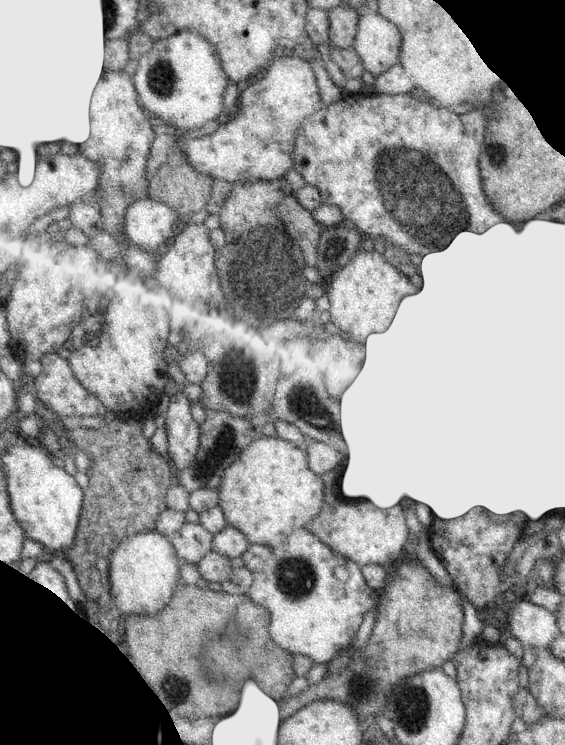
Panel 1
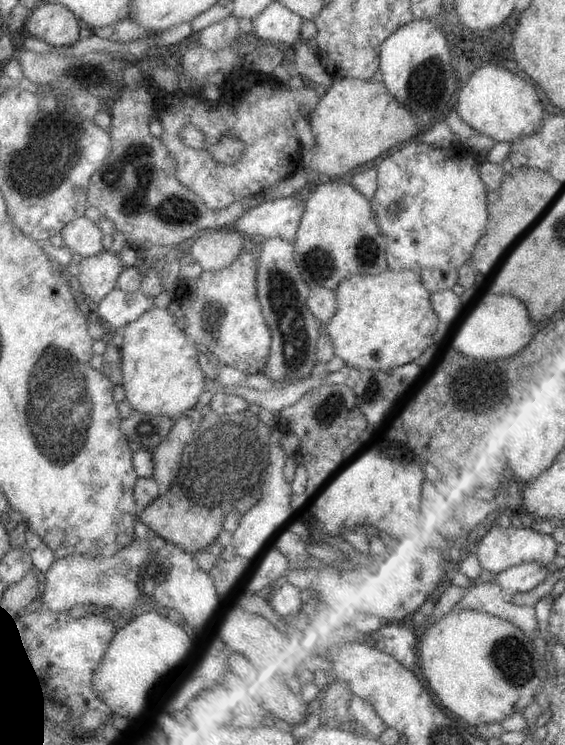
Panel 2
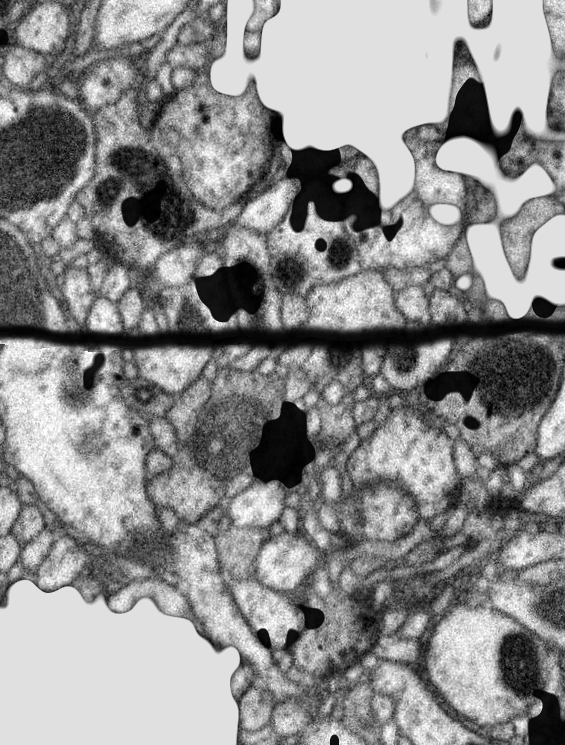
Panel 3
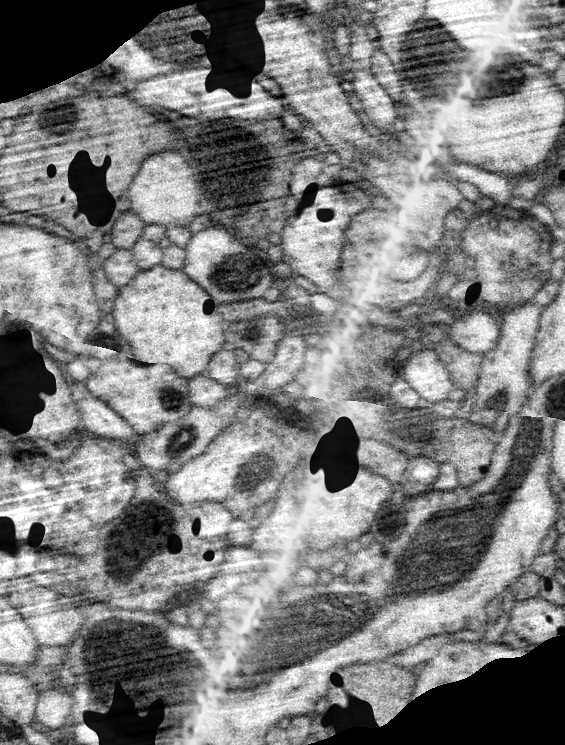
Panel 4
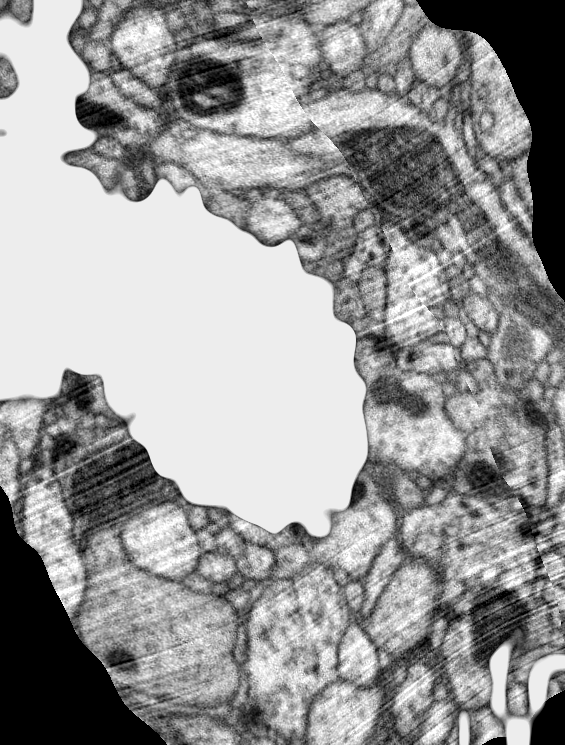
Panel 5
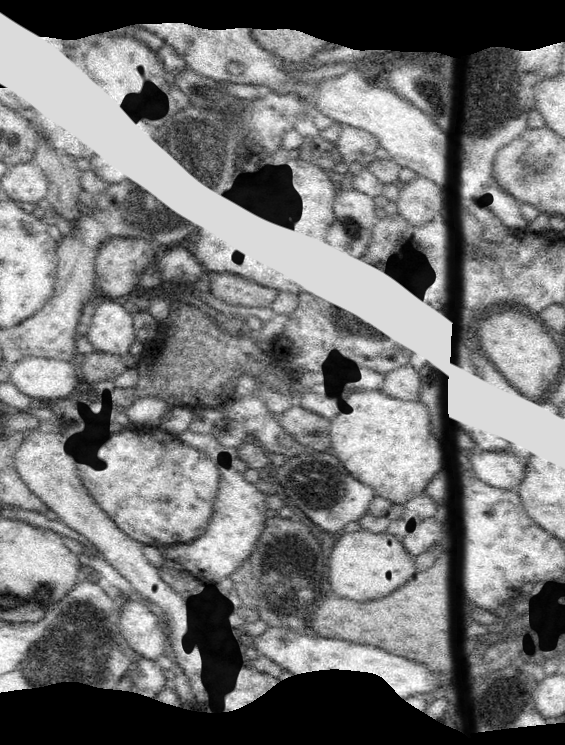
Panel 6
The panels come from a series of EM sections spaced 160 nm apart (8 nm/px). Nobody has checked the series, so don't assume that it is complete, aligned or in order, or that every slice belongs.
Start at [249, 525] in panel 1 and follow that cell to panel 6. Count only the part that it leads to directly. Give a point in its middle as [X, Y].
[386, 444]

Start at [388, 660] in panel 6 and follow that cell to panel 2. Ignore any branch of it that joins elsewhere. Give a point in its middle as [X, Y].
[533, 433]

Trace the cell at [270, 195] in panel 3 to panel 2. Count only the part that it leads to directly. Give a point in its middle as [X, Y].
[281, 218]

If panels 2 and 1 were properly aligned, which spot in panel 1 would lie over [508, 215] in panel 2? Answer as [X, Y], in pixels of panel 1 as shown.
[257, 653]

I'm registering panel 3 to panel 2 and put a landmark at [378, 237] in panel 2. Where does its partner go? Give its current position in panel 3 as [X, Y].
[355, 242]

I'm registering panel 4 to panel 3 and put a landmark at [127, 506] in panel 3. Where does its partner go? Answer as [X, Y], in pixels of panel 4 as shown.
[495, 496]

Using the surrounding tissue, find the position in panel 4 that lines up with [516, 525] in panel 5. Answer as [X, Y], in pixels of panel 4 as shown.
[83, 540]

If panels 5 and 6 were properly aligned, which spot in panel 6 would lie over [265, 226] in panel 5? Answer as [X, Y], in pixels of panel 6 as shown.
[122, 348]

